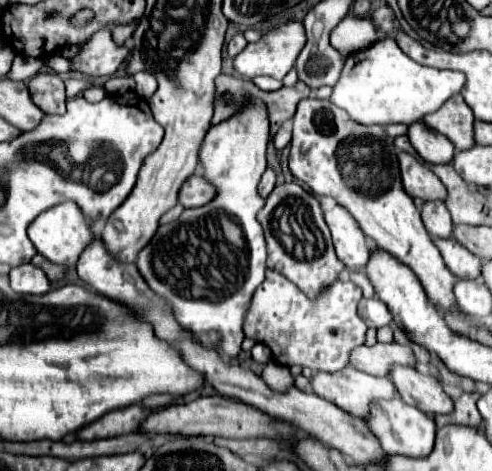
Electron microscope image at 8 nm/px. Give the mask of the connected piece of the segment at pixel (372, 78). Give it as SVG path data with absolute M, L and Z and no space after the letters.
M379 39L371 47L347 57L329 101L347 111L349 117L361 125L409 125L423 119L425 113L437 111L449 97L461 91L463 83L465 75L461 71L423 67L401 53L393 39Z

